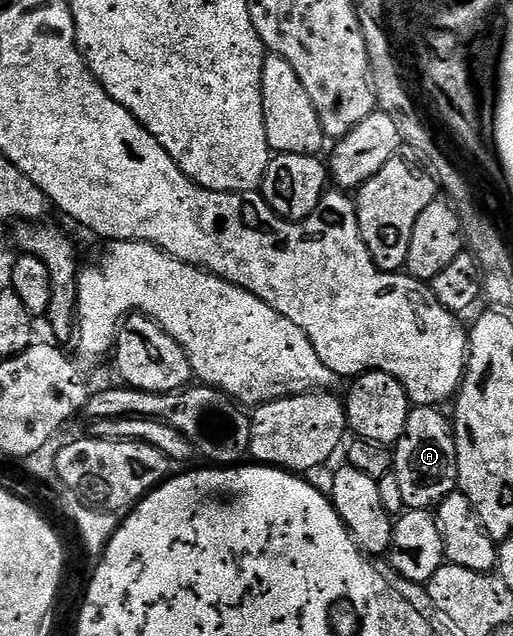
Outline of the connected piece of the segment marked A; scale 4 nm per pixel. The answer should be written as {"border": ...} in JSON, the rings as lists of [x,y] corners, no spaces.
{"border":[[[412,406],[409,417],[405,421],[405,433],[393,445],[395,466],[393,473],[401,488],[401,501],[409,511],[431,511],[438,508],[439,502],[449,497],[459,486],[459,470],[457,469],[457,441],[452,420],[442,415],[438,406]]]}

